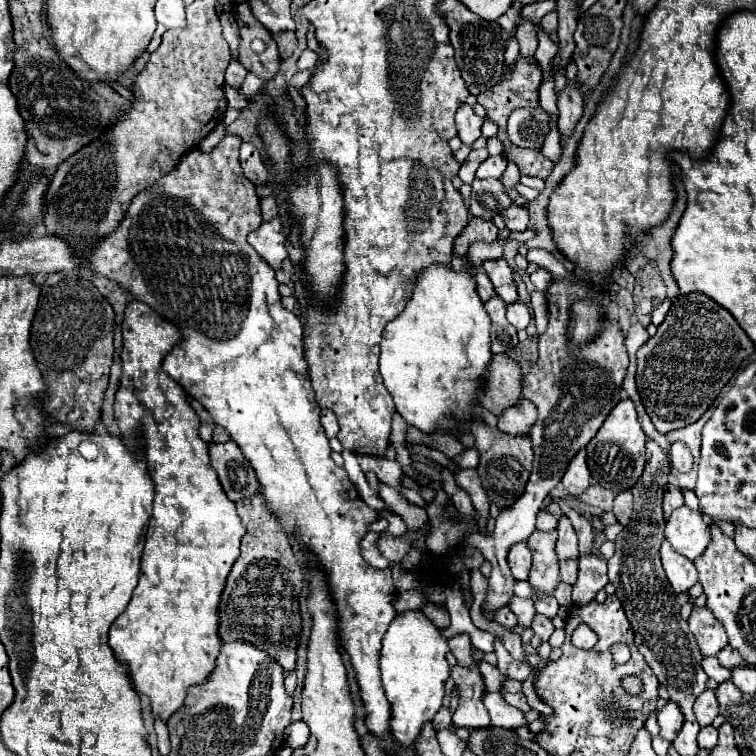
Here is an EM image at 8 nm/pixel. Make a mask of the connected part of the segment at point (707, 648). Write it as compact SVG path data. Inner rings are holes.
M707 607L693 609L689 629L693 631L697 645L705 657L715 657L721 649L729 645L729 637L723 625L713 617L713 613L709 613Z

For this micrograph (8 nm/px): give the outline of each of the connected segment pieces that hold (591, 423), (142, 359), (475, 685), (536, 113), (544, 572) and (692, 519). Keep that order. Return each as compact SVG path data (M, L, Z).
M553 281L553 285L547 289L545 295L549 301L549 327L543 335L539 335L539 359L531 367L531 371L523 377L521 383L523 397L531 399L539 411L539 417L529 431L533 441L533 451L535 451L533 471L523 495L513 505L501 509L493 535L483 537L481 533L473 533L465 539L469 547L481 551L481 555L493 565L483 613L499 609L511 599L515 579L509 573L509 565L507 565L509 547L523 541L535 531L535 515L541 509L543 499L551 493L551 489L557 487L571 459L581 449L585 449L585 445L595 437L595 433L599 431L599 427L603 425L611 409L621 401L621 381L629 365L621 329L613 319L607 319L605 327L595 337L595 341L577 349L569 347L569 339L567 339L569 311L575 299L587 295L587 289L583 289L579 283Z
M141 301L127 303L121 353L123 375L121 387L115 395L115 417L119 421L119 431L125 437L135 435L135 429L139 427L143 429L149 475L155 483L155 501L141 555L139 583L129 605L109 629L109 645L117 661L127 667L133 689L149 701L151 713L163 723L181 709L189 687L209 681L209 675L215 669L215 661L223 645L219 635L219 601L227 575L239 557L241 537L245 535L245 527L235 513L235 503L225 497L219 477L211 467L209 445L199 437L199 417L189 405L187 393L161 369L165 353L169 353L177 341L181 341L181 333L173 323L161 319L161 315L153 313L153 309Z
M455 665L451 667L451 679L461 689L461 705L457 707L453 721L459 727L469 727L469 729L489 725L491 723L489 713L485 705L481 703L481 689L485 685L483 685L483 677L479 669Z
M517 109L509 115L507 131L517 147L539 149L549 131L549 117L543 109Z
M535 531L527 539L527 545L533 551L533 567L527 581L533 587L537 599L555 595L555 589L561 583L555 541L557 541L557 531L553 533Z
M683 505L675 509L667 519L665 539L677 553L695 561L709 543L709 521L701 517L699 511Z

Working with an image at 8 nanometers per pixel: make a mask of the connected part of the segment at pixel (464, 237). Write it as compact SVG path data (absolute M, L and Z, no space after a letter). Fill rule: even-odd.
M471 217L467 227L463 229L463 233L457 235L455 245L453 245L453 253L457 257L463 257L467 253L467 247L469 247L471 241L477 241L477 239L493 241L497 237L497 233L499 233L499 229L495 227L493 221L483 219L483 217Z

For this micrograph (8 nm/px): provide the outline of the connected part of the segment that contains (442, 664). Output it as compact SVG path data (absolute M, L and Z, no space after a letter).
M409 611L397 615L385 637L381 649L381 673L383 689L391 705L391 735L403 747L413 747L421 729L433 721L435 713L441 709L445 697L445 683L449 679L447 663L447 639L441 637L439 629L429 623L421 611Z

